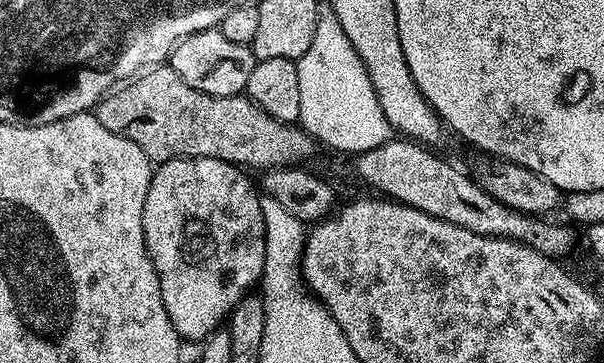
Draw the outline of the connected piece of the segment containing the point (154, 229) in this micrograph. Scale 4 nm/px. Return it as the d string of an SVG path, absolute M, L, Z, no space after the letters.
M177 157L171 161L161 162L153 170L148 187L148 195L144 199L144 239L148 247L148 255L154 264L156 275L160 279L160 295L164 299L164 311L168 311L168 319L172 319L172 327L176 327L179 338L187 342L195 341L201 343L206 340L209 333L215 333L216 330L223 328L224 322L234 312L242 297L251 292L250 289L259 284L262 279L262 272L265 269L265 225L264 215L261 214L261 201L259 190L245 177L237 165L230 165L220 159L211 157Z

